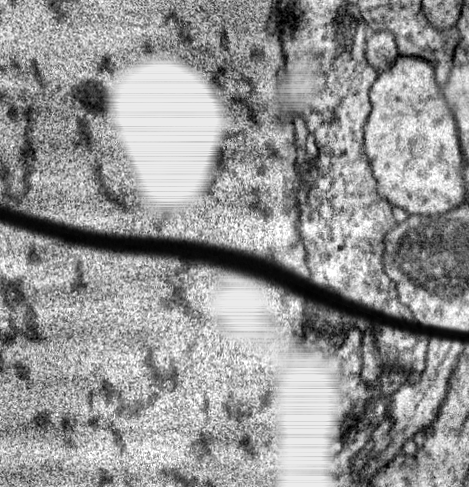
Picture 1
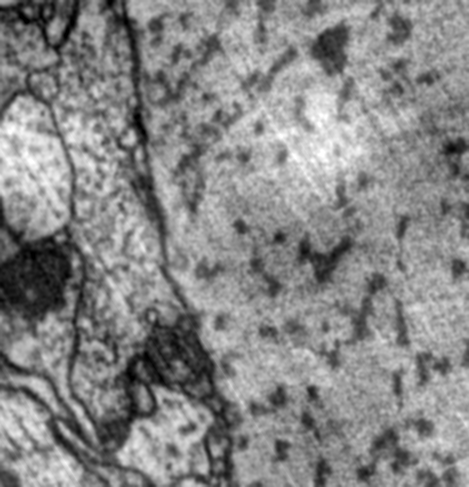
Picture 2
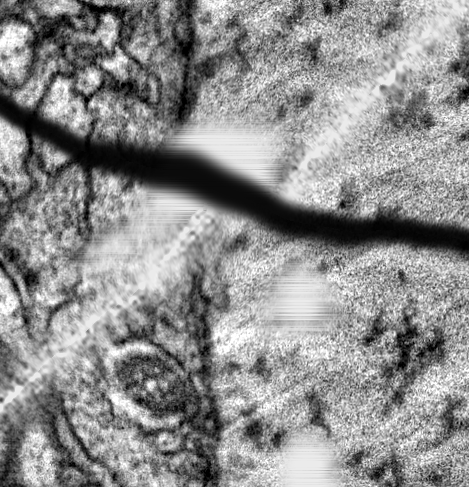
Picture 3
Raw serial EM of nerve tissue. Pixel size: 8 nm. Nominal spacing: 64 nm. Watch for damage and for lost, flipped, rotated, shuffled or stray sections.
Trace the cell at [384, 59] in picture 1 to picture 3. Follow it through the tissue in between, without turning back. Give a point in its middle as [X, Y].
[90, 79]

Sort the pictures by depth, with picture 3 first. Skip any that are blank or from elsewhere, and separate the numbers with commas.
3, 2, 1

